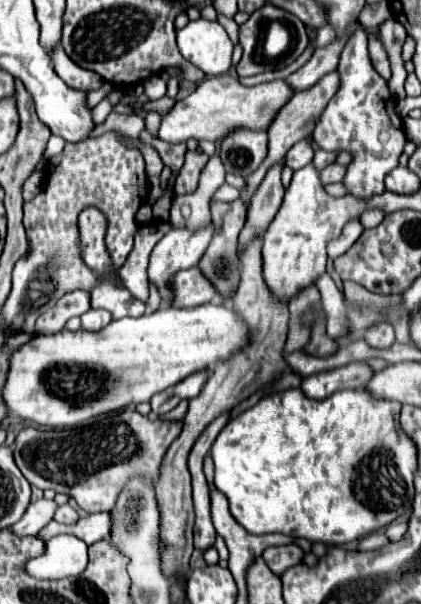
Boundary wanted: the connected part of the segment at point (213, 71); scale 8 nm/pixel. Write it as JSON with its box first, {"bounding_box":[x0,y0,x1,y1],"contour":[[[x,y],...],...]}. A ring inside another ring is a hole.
{"bounding_box":[178,17,232,77],"contour":[[[202,17],[196,21],[190,21],[184,29],[178,31],[178,49],[186,61],[202,69],[208,77],[222,75],[232,65],[232,41],[218,21],[208,21]]]}

